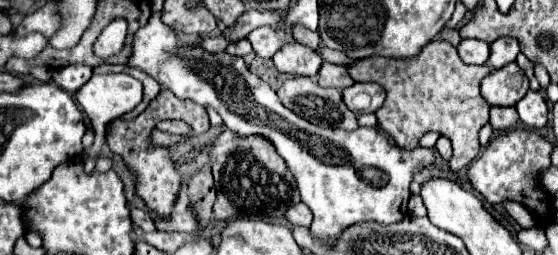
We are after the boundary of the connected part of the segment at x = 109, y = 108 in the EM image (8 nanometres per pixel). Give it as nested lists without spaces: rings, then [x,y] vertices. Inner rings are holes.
[[[112,72],[112,74],[94,74],[78,92],[76,92],[76,100],[82,106],[82,110],[88,114],[92,128],[94,128],[93,145],[84,151],[86,161],[84,163],[84,171],[91,174],[95,169],[96,161],[100,155],[101,149],[106,142],[106,124],[110,120],[120,118],[122,114],[130,112],[136,104],[142,102],[142,82],[136,80],[134,76],[126,74],[126,72]]]

